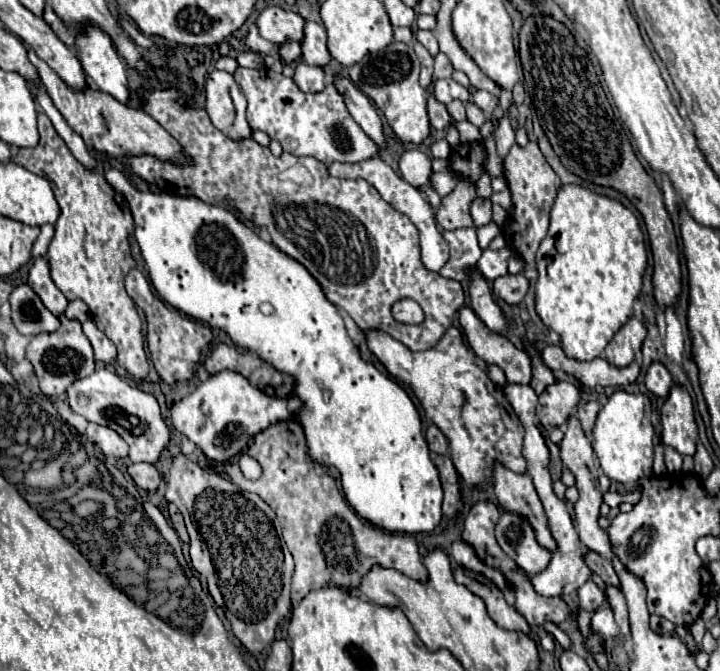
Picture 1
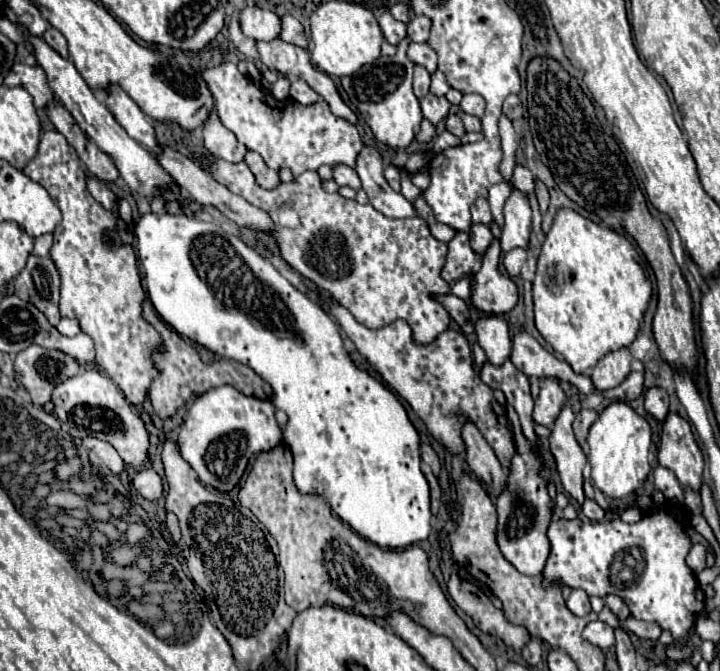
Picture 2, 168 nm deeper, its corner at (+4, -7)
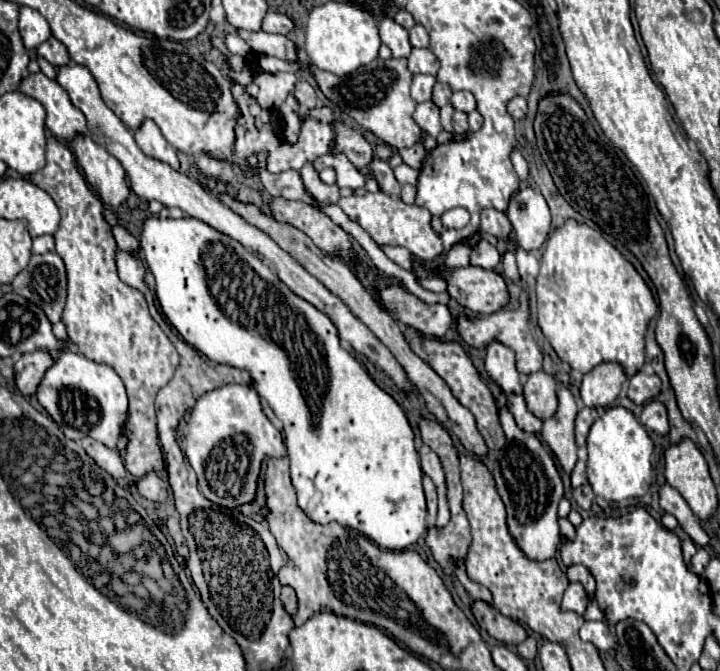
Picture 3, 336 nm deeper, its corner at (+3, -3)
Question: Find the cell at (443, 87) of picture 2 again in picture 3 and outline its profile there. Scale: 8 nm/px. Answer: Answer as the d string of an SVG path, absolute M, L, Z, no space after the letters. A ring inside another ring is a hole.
M436 82L434 94L432 94L432 102L434 102L438 108L442 108L442 106L446 106L446 104L450 102L450 96L452 96L452 90L448 90L448 86Z

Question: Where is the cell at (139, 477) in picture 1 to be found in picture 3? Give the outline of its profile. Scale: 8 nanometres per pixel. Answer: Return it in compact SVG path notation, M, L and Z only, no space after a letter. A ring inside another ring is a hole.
M146 474L138 480L138 492L150 502L164 502L168 496L166 484L156 474Z

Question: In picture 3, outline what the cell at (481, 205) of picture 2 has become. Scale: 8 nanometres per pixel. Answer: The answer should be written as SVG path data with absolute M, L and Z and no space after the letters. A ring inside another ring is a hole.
M484 210L482 214L482 224L480 224L480 232L492 234L498 240L508 240L512 234L512 226L510 220L504 212L498 210Z

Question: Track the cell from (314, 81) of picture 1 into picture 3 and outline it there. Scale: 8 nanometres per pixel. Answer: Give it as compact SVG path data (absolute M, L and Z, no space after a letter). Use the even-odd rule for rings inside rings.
M300 80L300 82L296 84L294 96L296 96L300 108L304 108L304 110L316 108L316 90L314 90L306 80Z

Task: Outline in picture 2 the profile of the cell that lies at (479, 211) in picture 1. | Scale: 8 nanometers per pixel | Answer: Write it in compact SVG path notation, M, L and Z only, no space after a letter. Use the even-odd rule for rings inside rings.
M473 222L471 224L471 230L469 230L469 240L471 240L471 248L473 250L485 252L487 246L491 244L491 240L493 240L493 234L491 234L489 226L479 224L479 222Z

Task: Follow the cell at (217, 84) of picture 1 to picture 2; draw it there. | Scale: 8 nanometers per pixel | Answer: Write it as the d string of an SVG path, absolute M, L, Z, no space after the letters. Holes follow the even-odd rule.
M211 110L211 114L205 120L203 142L205 142L207 152L211 152L227 162L241 162L247 152L247 148L243 144L239 144L235 134L231 134L223 126L223 122L215 110Z

